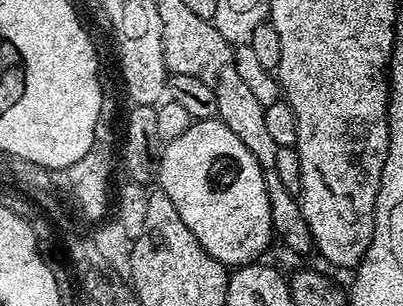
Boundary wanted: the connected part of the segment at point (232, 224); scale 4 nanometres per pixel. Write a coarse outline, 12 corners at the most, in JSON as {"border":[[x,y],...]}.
{"border":[[219,117],[158,155],[159,189],[229,268],[273,241],[250,148]]}

